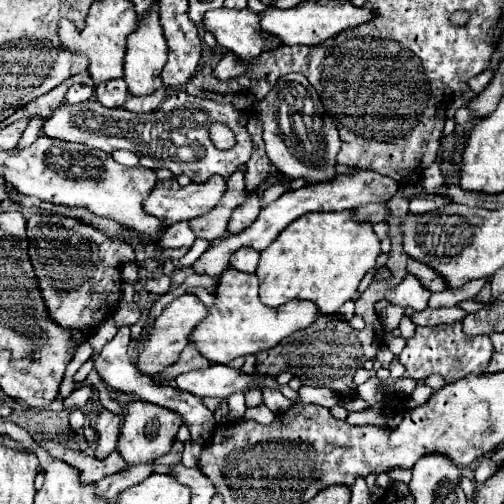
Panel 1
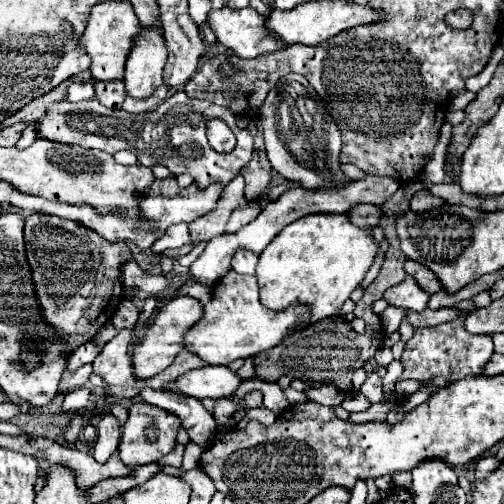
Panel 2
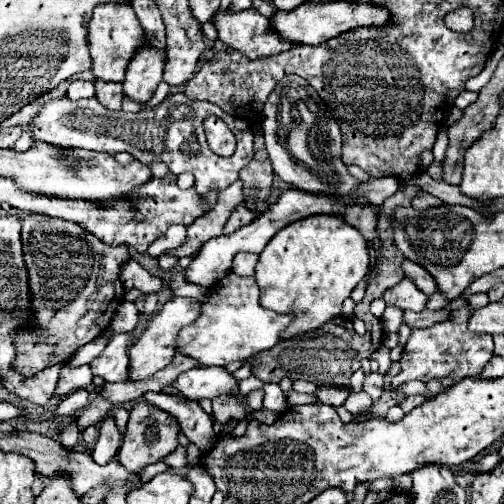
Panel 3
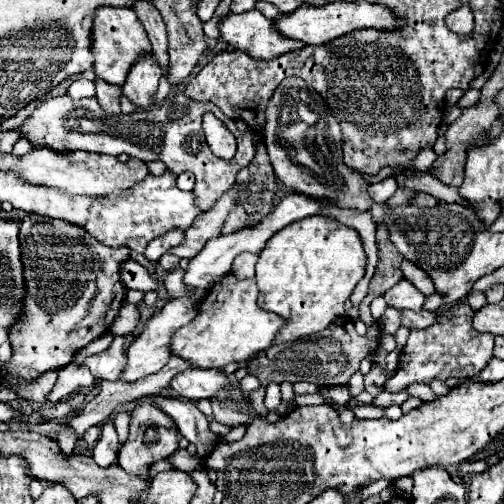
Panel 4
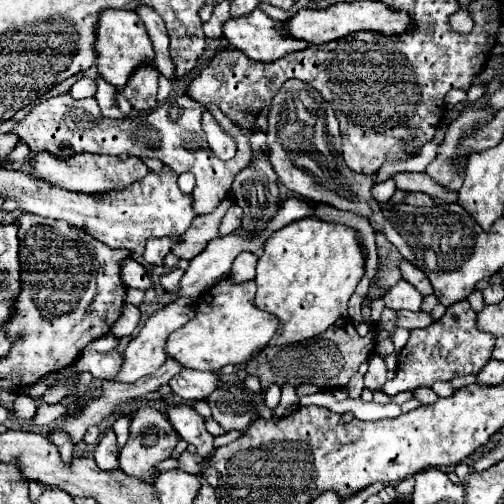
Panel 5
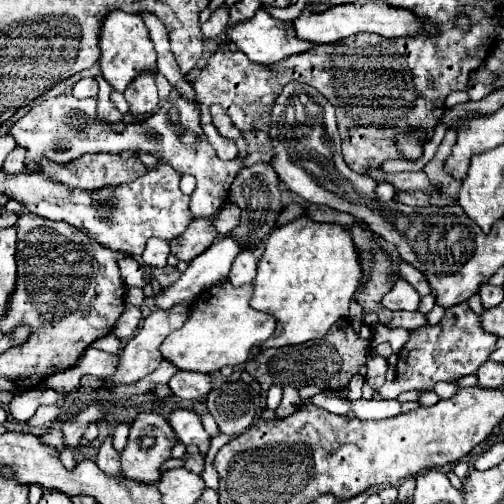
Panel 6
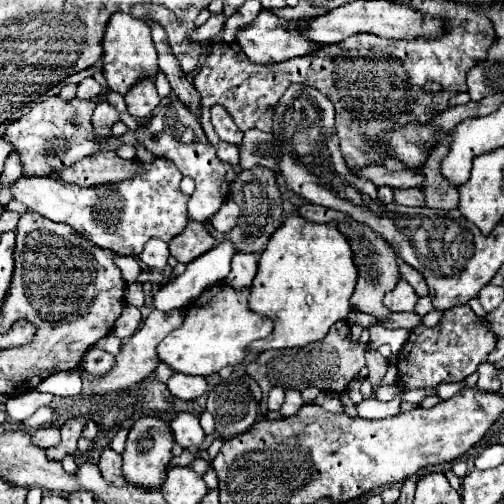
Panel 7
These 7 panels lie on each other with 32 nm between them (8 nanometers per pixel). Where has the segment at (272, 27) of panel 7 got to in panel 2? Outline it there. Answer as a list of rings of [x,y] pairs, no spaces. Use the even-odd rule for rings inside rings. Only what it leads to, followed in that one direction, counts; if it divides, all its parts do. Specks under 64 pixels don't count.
[[[252,8],[212,10],[208,24],[216,32],[218,40],[242,58],[256,58],[288,46],[276,34],[268,32],[266,18]]]

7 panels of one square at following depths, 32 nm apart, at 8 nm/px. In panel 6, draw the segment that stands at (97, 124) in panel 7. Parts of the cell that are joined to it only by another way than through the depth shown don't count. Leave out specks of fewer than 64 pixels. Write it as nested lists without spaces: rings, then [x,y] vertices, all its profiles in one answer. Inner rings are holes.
[[[102,76],[96,78],[96,80],[98,80],[98,84],[100,84],[100,92],[98,92],[98,96],[96,96],[96,98],[98,98],[98,108],[96,108],[98,118],[100,118],[100,120],[106,120],[108,124],[120,122],[120,120],[122,120],[122,114],[116,110],[116,106],[114,106],[112,100],[110,100],[112,86],[108,86]]]

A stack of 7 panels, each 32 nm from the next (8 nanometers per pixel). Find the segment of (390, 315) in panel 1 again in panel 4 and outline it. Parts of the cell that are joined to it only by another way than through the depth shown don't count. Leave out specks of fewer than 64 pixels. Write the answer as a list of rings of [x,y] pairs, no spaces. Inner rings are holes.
[[[386,308],[380,318],[380,326],[382,326],[384,334],[394,334],[400,328],[400,310]]]

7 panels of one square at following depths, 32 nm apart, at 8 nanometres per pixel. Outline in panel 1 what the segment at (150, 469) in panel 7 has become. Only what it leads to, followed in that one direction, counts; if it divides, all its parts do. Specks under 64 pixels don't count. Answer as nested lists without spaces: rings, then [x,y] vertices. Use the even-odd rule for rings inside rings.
[[[130,402],[128,408],[126,408],[124,426],[120,430],[118,452],[128,466],[154,462],[156,458],[170,452],[180,426],[182,426],[180,416],[172,410],[168,410],[168,408],[162,408],[162,406],[156,406],[156,404],[150,404],[150,402]]]

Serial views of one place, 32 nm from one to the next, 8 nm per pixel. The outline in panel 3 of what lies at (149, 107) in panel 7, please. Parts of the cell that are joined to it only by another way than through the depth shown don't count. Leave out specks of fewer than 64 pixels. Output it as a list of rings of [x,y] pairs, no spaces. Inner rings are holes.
[[[148,42],[130,60],[124,80],[124,94],[134,102],[146,104],[154,96],[162,80],[162,70],[164,70],[164,54],[158,52]]]

